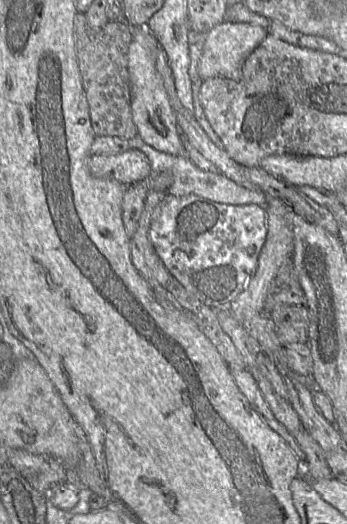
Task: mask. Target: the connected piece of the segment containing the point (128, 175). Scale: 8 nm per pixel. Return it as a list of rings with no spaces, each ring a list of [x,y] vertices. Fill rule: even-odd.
[[[137,149],[113,155],[91,155],[87,165],[93,177],[115,179],[125,185],[146,180],[151,175],[147,156]]]

